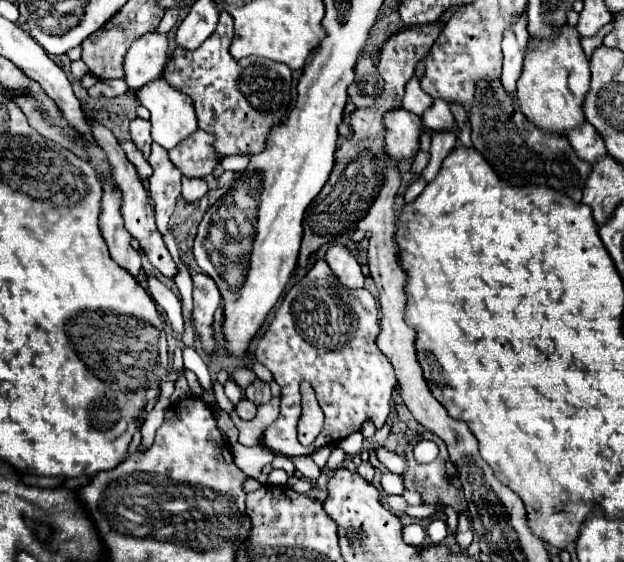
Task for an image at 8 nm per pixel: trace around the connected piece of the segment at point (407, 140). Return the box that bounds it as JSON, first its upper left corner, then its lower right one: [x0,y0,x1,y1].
[384,108,422,162]

